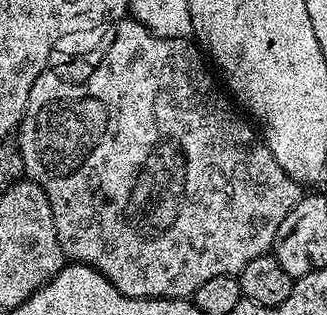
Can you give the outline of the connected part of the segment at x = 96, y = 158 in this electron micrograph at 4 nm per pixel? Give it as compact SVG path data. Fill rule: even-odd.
M128 17L114 24L113 38L106 44L103 53L103 60L92 69L91 76L80 83L70 83L54 75L51 69L43 71L29 93L23 121L17 128L23 170L26 178L41 185L41 189L45 189L45 197L49 197L53 221L57 225L57 241L61 241L64 256L71 263L84 263L86 267L100 271L121 294L134 299L187 299L201 289L202 283L213 277L238 276L239 271L253 261L253 257L261 257L274 248L281 221L289 217L293 205L297 205L301 197L301 184L293 181L293 177L277 165L273 153L257 134L256 128L236 110L217 82L204 52L190 38L166 39L154 35L148 27Z

